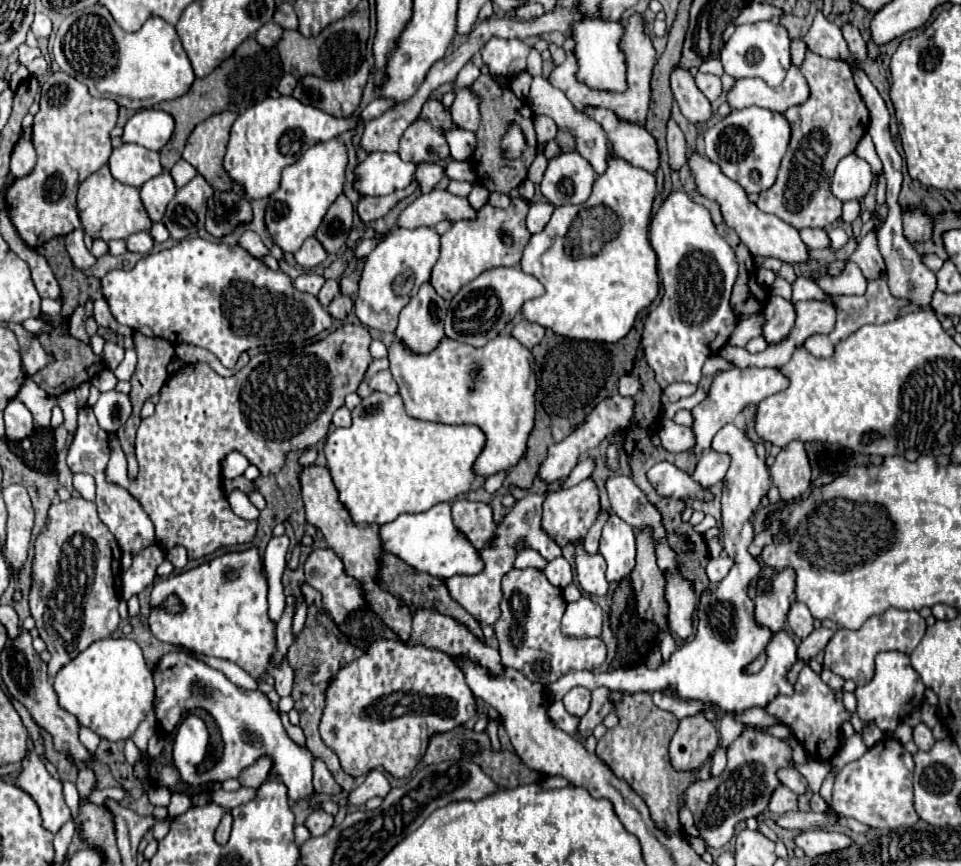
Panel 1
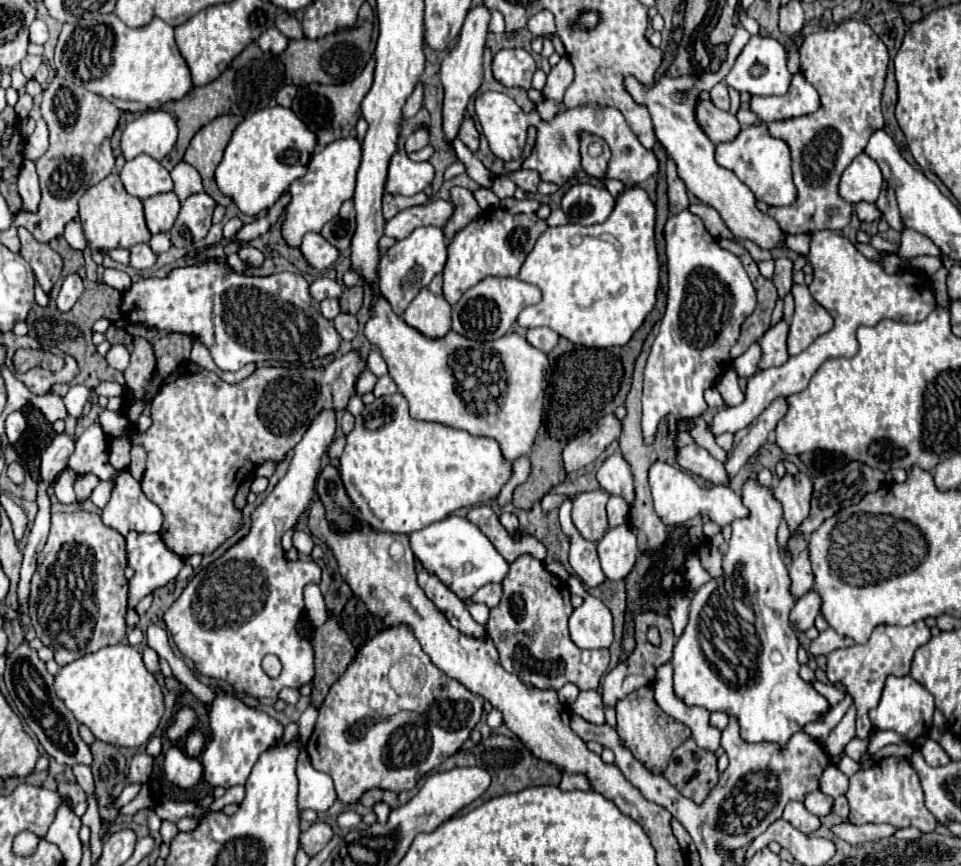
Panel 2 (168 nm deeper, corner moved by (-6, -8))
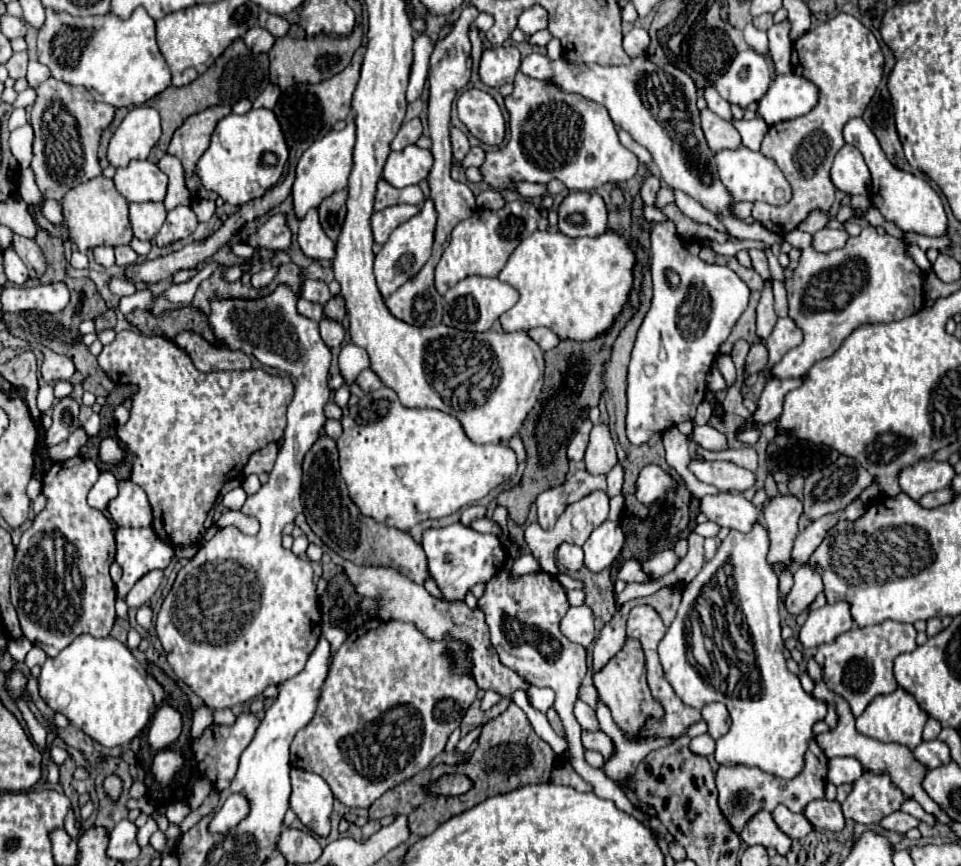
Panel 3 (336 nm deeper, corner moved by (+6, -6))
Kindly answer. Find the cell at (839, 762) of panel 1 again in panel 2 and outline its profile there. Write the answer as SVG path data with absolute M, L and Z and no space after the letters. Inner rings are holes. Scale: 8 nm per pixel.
M920 620L910 626L876 626L870 640L866 644L854 644L850 648L834 650L828 654L826 674L832 682L842 682L848 694L854 698L858 720L856 720L856 736L866 738L872 732L872 724L868 720L868 710L876 708L880 702L880 694L888 676L906 676L910 672L910 662L914 652L930 640L930 628Z

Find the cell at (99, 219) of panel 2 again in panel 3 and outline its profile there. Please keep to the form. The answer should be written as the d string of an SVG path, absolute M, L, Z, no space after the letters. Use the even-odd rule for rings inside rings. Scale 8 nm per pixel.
M96 176L84 184L74 186L62 200L64 220L70 232L70 240L78 246L78 250L86 252L96 246L120 246L130 244L134 238L132 226L128 220L128 202L116 190L114 182L106 176Z

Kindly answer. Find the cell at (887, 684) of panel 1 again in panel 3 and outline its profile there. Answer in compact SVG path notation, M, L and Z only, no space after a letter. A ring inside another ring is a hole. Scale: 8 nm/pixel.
M896 688L892 694L886 696L876 696L868 708L856 718L856 728L880 742L896 742L902 746L908 746L914 750L922 742L922 728L926 724L928 714L918 706L914 696L910 696L904 688Z

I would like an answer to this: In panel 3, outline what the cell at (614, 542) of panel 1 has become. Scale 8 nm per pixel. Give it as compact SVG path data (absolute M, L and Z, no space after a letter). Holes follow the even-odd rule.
M602 522L586 540L584 548L584 566L592 572L602 572L612 566L624 546L624 532L618 522Z

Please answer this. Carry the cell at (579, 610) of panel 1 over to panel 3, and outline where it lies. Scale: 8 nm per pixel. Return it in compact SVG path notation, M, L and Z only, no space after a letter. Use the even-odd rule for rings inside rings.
M586 604L570 606L560 622L560 630L568 640L588 646L594 642L594 612Z

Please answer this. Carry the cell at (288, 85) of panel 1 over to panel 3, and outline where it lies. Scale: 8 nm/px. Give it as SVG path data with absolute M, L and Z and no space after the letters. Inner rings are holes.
M270 84L256 100L254 100L254 108L274 108L274 104L280 98L280 88L276 84Z

